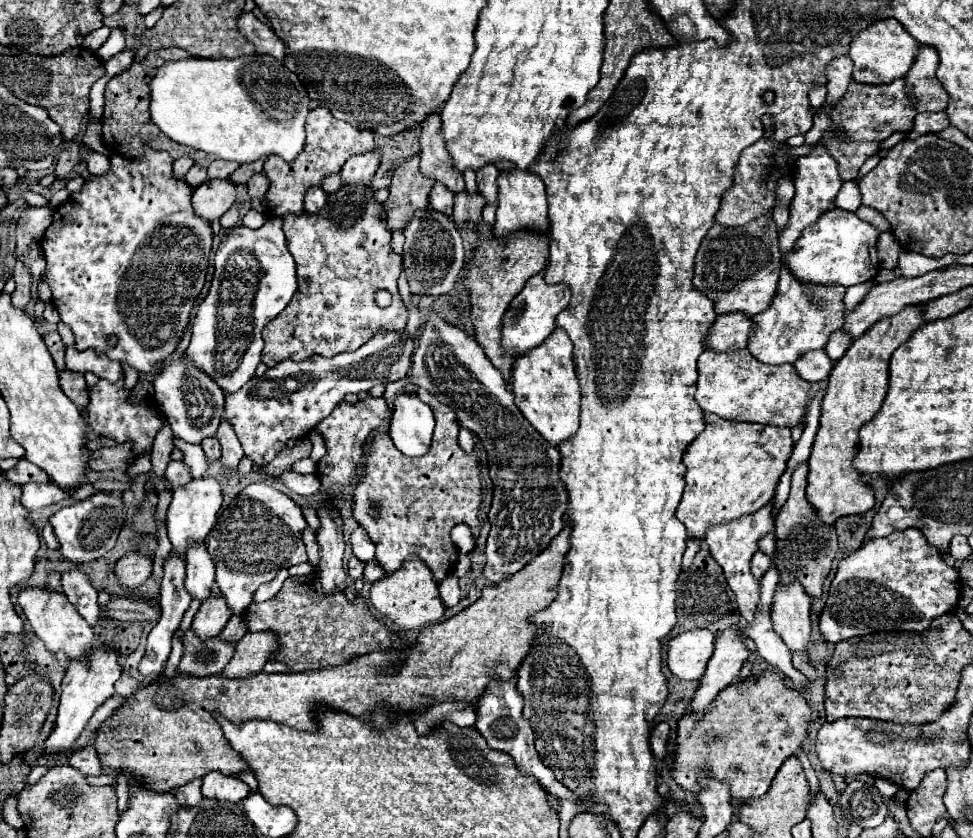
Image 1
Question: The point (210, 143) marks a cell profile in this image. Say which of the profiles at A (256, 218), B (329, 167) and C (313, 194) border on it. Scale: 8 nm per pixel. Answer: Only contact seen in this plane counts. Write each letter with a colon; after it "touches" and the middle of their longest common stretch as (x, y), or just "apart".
A: apart
B: touches (300, 151)
C: apart

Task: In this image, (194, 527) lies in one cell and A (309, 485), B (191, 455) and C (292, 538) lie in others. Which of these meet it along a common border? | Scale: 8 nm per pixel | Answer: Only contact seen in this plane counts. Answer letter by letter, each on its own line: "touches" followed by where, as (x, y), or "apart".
A: apart
B: touches (201, 476)
C: touches (211, 529)

